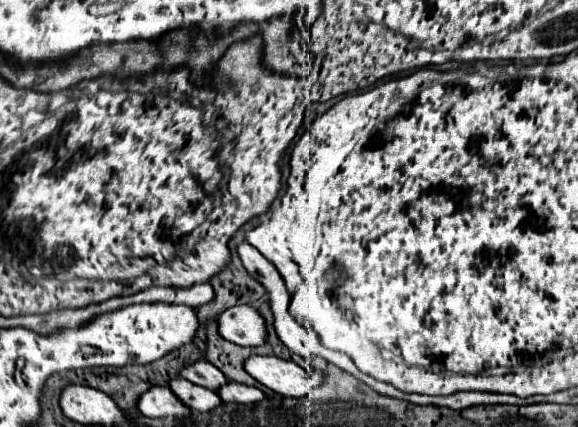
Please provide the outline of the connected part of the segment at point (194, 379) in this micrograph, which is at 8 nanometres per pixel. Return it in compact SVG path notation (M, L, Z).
M209 361L193 363L191 367L187 367L187 371L183 371L183 377L195 385L201 385L201 387L213 389L213 391L217 391L219 387L229 383L229 379L223 375L223 371L219 371Z

